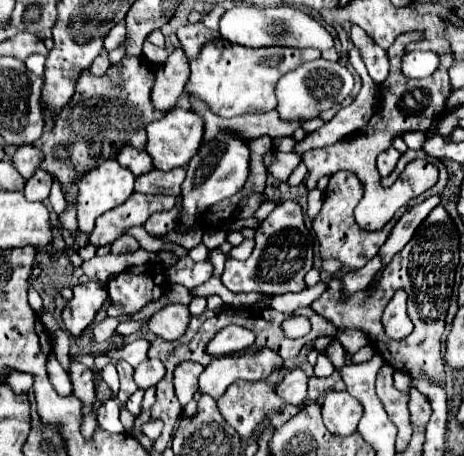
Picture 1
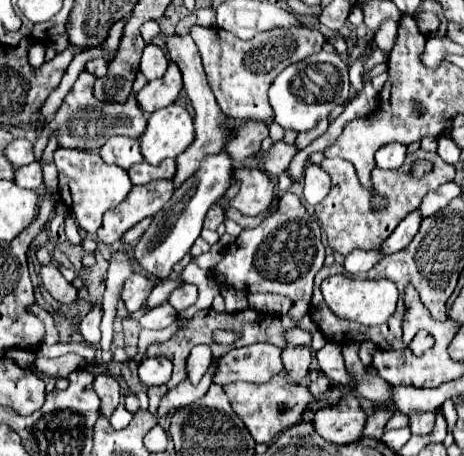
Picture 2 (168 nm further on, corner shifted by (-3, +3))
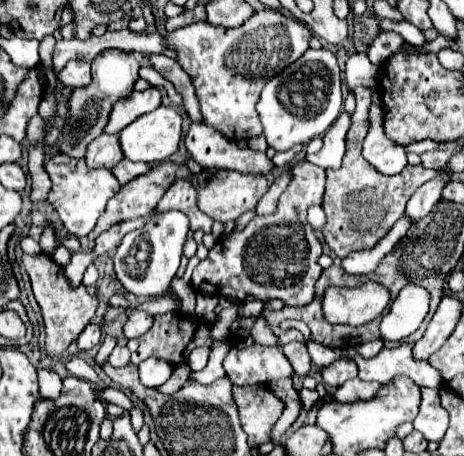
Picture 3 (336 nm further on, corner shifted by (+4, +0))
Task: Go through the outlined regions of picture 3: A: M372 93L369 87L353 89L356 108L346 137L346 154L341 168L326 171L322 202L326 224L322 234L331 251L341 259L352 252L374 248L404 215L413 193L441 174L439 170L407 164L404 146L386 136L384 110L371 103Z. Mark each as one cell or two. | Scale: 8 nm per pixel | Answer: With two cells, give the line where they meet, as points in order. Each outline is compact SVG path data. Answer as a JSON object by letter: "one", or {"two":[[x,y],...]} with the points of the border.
{"A":{"two":[[372,105],[361,146],[363,158],[386,175],[399,173],[407,164]]}}

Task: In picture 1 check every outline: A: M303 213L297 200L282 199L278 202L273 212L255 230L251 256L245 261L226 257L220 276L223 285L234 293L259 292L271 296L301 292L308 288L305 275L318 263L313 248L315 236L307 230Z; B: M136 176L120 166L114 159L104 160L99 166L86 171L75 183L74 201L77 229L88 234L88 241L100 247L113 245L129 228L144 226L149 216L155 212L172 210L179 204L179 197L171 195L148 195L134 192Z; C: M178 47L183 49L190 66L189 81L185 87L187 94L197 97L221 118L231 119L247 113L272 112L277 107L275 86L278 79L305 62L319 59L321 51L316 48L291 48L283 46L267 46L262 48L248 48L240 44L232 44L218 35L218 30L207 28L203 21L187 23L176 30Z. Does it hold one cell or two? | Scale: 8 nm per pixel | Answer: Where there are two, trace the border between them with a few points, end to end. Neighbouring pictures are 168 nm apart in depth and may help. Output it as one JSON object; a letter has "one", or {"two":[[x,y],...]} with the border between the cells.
{"A":"one","B":{"two":[[134,192],[119,205],[101,213],[95,219],[90,235]]},"C":{"two":[[219,36],[207,41],[193,57],[188,59]]}}

